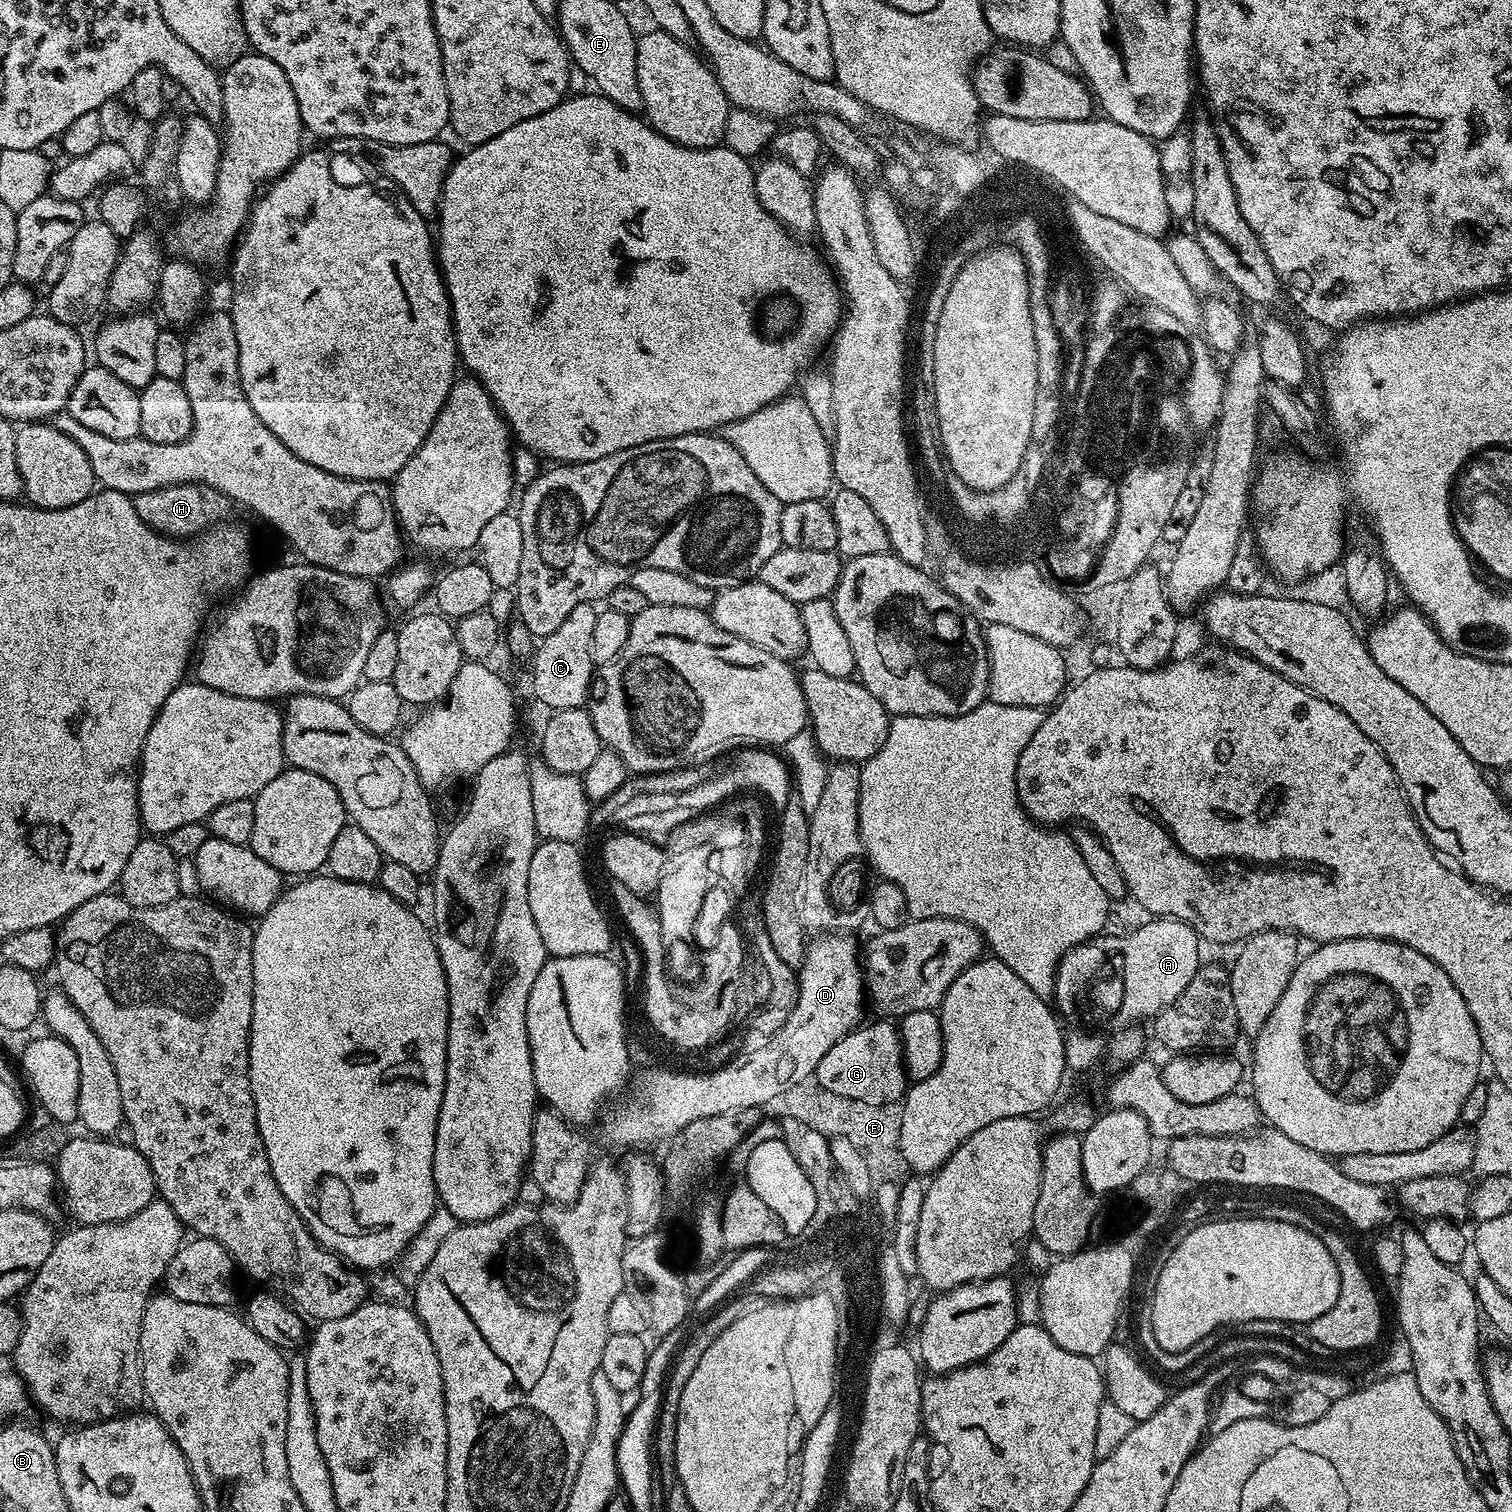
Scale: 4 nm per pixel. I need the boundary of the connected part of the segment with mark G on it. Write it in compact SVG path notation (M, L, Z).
M892 1022L880 1023L884 1024L866 1025L867 1023L865 1023L863 1026L857 1026L834 1046L830 1046L830 1050L826 1050L822 1062L818 1062L814 1073L815 1083L842 1098L850 1098L858 1102L870 1102L871 1104L897 1103L906 1091L906 1053L897 1025Z

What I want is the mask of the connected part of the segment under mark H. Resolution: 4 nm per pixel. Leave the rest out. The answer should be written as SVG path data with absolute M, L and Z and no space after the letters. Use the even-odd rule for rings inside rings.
M175 484L158 490L146 490L131 497L131 501L142 522L149 524L156 532L173 538L199 537L209 528L227 521L228 511L234 508L227 496L205 484Z

